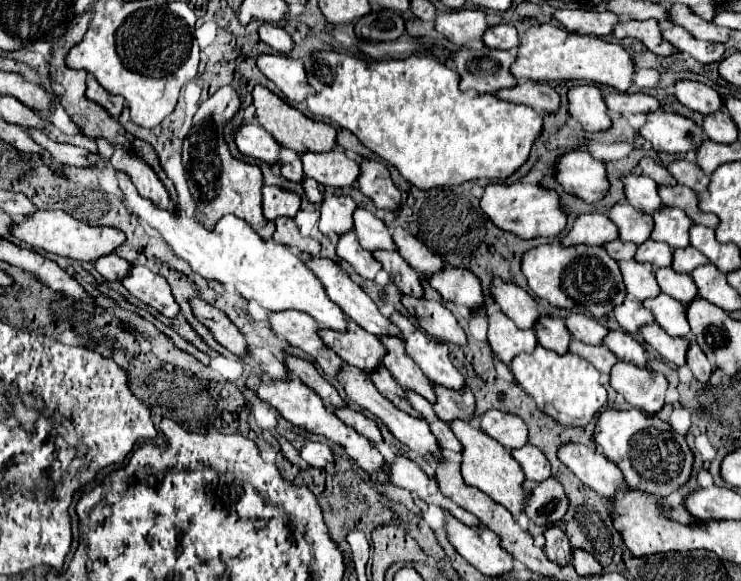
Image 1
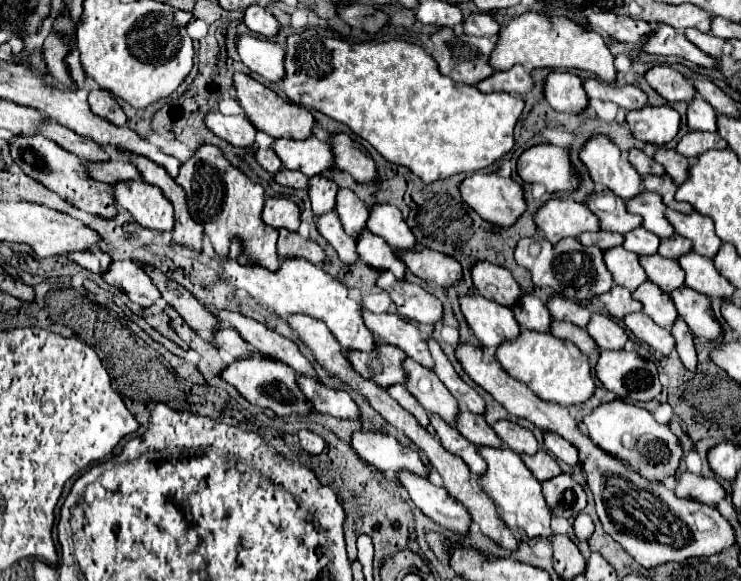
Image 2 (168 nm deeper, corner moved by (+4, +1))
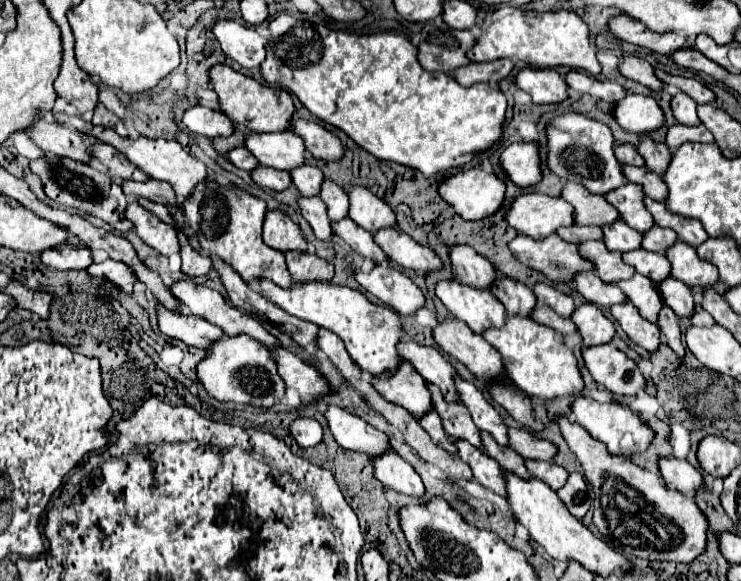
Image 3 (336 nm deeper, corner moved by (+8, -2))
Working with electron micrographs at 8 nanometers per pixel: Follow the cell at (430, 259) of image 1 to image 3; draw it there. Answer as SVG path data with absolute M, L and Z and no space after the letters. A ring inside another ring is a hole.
M354 185L348 189L350 195L350 211L348 217L364 227L370 233L376 233L378 227L396 227L394 211L378 199L370 189L362 185Z

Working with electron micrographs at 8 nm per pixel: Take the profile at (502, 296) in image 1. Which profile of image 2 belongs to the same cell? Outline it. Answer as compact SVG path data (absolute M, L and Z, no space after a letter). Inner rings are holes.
M476 262L472 266L472 280L478 294L504 304L506 308L514 308L518 304L522 290L518 282L512 278L510 270L502 266L494 266L490 262Z

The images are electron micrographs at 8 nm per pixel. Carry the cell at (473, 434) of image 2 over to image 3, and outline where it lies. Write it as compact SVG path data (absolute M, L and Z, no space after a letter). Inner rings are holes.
M482 433L482 443L484 443L484 451L496 459L500 463L500 467L508 473L514 473L522 479L530 479L530 471L526 471L526 465L524 465L524 459L510 447L502 447L494 441L494 437L490 437L488 433Z

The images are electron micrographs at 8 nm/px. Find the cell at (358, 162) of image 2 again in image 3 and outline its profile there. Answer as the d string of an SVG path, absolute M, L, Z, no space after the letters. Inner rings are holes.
M292 119L290 129L304 139L304 147L316 157L316 159L340 159L342 157L342 143L338 137L330 135L328 129L314 121L306 119Z

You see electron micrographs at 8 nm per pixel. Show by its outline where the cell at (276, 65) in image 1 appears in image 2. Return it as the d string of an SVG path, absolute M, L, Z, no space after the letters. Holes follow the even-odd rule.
M238 36L236 40L240 60L256 74L266 78L268 82L282 82L284 72L284 58L286 50L272 42L252 36Z

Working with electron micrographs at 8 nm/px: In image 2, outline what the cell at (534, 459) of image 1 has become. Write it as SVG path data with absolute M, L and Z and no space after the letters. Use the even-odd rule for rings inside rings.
M540 450L536 454L520 454L520 458L526 464L526 468L534 474L534 478L540 480L540 482L550 480L550 478L560 474L560 468L558 468L556 460L552 460L552 456L544 450Z

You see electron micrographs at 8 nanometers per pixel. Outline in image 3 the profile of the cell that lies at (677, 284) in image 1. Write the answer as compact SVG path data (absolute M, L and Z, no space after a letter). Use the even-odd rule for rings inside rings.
M646 249L622 253L624 263L632 265L640 275L646 275L654 279L654 283L660 283L670 275L670 261L662 253L652 253Z

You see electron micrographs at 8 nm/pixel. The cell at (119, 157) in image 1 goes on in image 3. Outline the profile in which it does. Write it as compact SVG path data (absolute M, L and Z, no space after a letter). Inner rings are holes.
M138 203L128 205L126 217L134 223L134 231L138 233L138 237L164 257L170 257L180 251L176 229L172 225L162 223L156 215L142 209Z

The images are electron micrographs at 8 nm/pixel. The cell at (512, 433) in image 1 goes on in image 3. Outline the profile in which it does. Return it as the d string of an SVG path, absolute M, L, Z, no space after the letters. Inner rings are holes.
M510 429L510 447L524 459L554 461L554 457L558 455L558 447L554 443L526 429Z

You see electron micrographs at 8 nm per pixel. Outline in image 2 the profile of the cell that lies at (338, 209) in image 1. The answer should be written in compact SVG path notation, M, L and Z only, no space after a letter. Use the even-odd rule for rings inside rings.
M314 176L310 180L308 194L310 194L310 202L312 202L312 212L316 218L334 210L334 200L336 200L338 190L340 190L338 184L334 184L332 180L328 180L324 176Z

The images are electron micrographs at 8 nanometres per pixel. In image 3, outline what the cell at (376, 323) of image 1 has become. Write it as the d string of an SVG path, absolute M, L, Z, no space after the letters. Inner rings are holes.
M408 339L408 341L402 341L398 345L398 351L406 361L412 363L412 367L428 383L434 383L434 385L438 385L442 389L444 399L450 399L450 401L456 401L456 403L460 401L458 391L454 391L454 375L458 375L458 373L438 349L422 347L416 341Z

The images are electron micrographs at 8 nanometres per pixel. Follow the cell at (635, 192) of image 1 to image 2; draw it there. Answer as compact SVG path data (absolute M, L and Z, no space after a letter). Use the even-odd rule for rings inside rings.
M594 136L586 146L584 150L580 152L580 158L582 162L588 166L590 170L590 176L596 184L602 184L606 188L610 188L614 194L618 194L620 198L624 200L630 200L638 194L642 194L642 176L634 170L634 166L624 158L624 154L606 138L606 136Z

